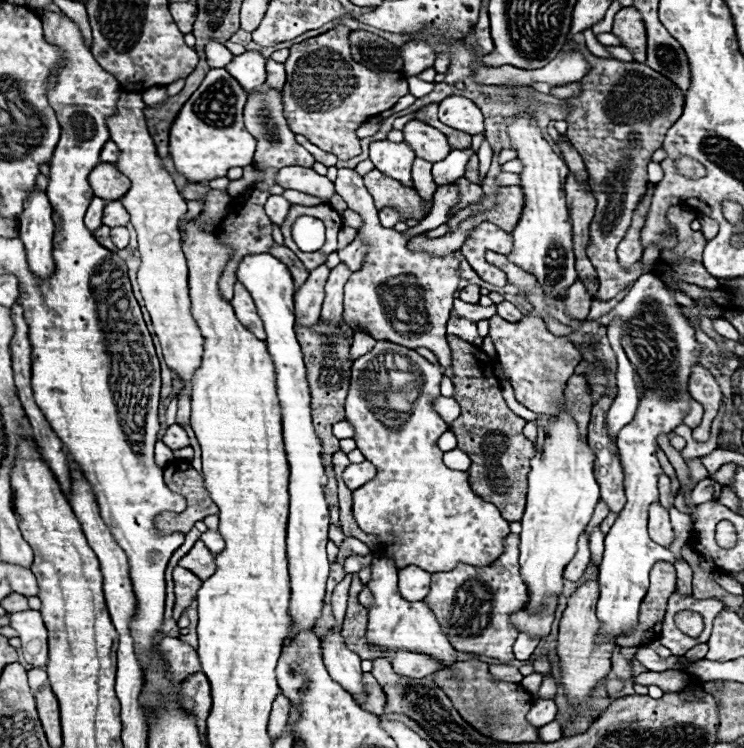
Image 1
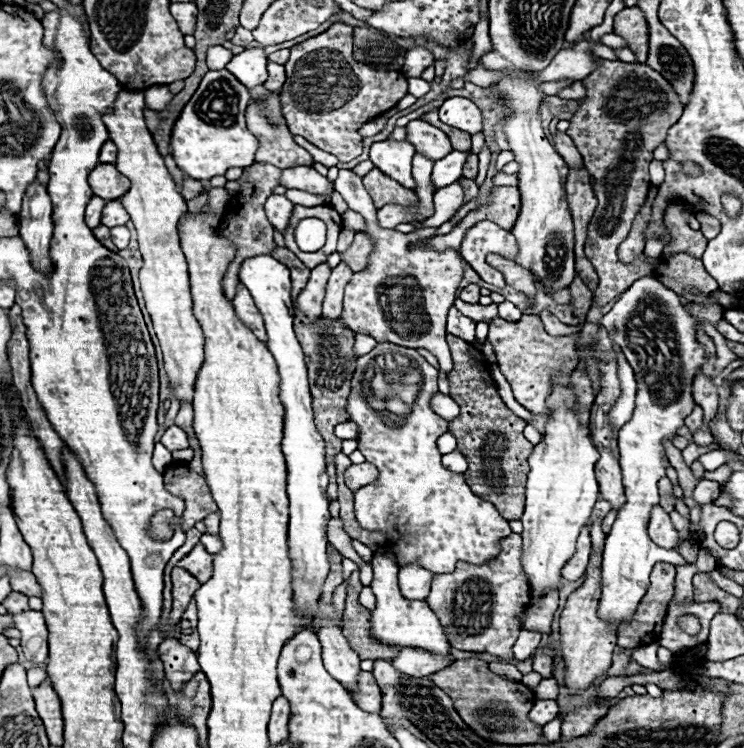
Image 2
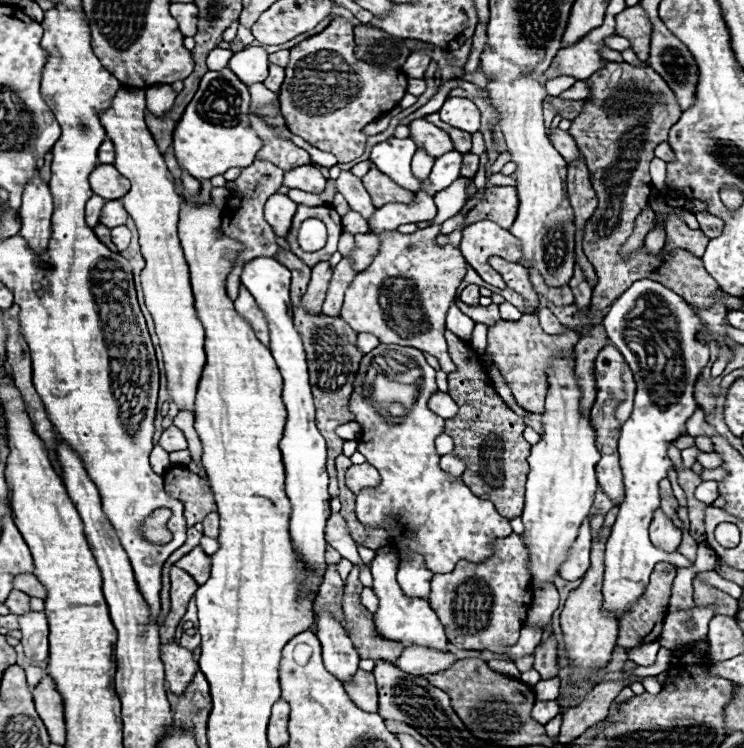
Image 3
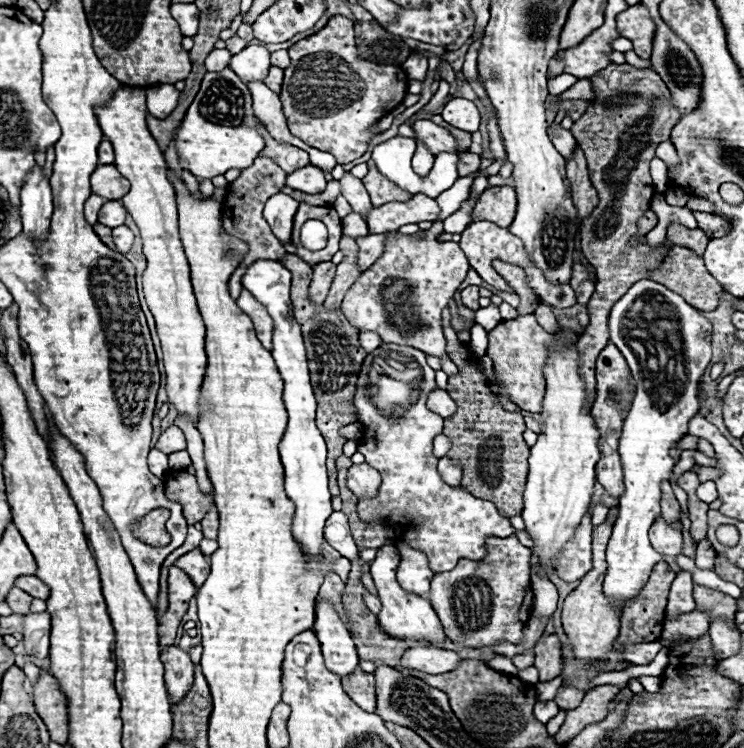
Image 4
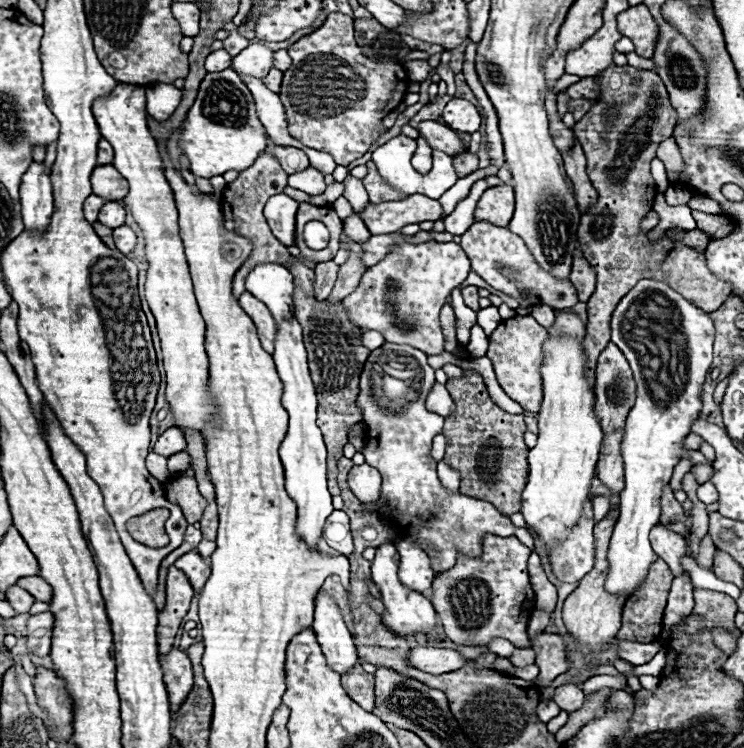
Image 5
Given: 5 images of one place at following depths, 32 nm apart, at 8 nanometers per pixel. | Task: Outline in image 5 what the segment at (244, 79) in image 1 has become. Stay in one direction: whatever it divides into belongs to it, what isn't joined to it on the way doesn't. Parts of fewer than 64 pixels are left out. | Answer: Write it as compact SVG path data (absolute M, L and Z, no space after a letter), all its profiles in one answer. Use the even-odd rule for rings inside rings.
M254 42L232 58L232 68L242 76L264 78L272 66L272 50L264 42Z

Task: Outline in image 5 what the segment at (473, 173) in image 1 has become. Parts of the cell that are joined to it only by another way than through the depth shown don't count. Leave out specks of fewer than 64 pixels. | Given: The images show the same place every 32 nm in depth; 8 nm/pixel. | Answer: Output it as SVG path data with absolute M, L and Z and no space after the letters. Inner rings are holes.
M462 152L462 154L456 156L454 166L456 166L458 178L464 178L464 176L468 176L468 174L478 170L478 156L470 154L470 152Z

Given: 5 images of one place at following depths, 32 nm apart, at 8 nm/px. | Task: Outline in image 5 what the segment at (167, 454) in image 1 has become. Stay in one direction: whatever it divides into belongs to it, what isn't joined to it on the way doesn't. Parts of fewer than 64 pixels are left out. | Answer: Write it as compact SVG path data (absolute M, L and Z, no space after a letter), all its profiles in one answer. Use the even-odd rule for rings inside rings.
M150 452L150 454L148 454L146 466L148 466L150 474L152 474L154 478L158 478L160 482L164 482L164 480L170 476L168 466L166 466L166 458L160 456L160 454L156 454L156 452Z

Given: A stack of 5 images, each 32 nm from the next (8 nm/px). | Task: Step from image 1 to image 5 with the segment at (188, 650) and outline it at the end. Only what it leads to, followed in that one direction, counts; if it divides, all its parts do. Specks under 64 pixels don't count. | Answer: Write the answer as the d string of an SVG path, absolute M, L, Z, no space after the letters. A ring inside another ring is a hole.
M172 648L168 654L160 658L162 672L164 672L164 684L170 696L172 714L178 710L186 694L192 686L192 662L184 650Z

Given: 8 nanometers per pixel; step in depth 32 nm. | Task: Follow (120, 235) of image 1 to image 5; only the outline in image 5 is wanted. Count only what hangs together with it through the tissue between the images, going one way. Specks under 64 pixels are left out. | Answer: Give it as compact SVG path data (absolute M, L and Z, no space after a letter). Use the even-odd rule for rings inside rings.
M124 224L124 226L114 230L114 242L116 242L116 248L122 254L130 254L134 250L134 246L136 246L136 234Z

